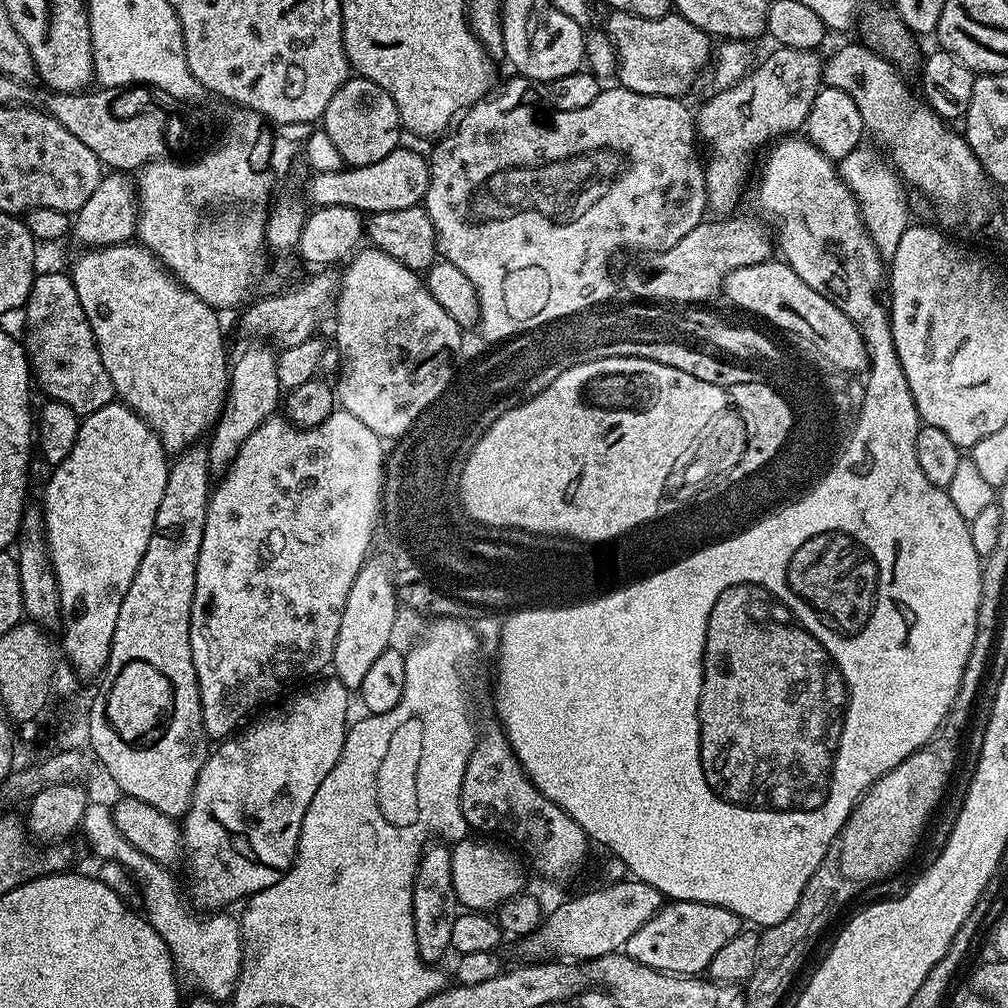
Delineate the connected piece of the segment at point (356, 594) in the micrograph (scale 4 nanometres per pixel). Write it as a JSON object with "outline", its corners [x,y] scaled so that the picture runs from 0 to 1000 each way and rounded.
{"outline":[[[362,558],[359,565],[355,565],[355,573],[351,573],[351,581],[347,581],[347,593],[343,593],[343,605],[339,605],[339,621],[335,621],[335,637],[331,641],[329,658],[327,660],[332,674],[341,678],[347,685],[355,685],[359,681],[359,673],[375,653],[390,638],[389,626],[393,623],[393,603],[395,604],[395,583],[391,578],[390,568],[385,568],[381,560]]]}

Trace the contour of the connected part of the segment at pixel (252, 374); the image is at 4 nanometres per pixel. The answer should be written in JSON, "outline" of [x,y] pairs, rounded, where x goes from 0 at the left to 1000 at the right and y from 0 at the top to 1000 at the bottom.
{"outline":[[[254,339],[238,354],[233,354],[227,370],[226,396],[206,438],[206,457],[211,469],[225,467],[230,456],[244,437],[267,414],[273,412],[280,397],[280,386],[276,377],[275,350],[265,345],[265,340]]]}

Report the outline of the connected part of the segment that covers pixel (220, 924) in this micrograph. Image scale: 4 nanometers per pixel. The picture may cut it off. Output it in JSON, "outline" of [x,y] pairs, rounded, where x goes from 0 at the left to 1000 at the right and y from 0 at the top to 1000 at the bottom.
{"outline":[[[88,797],[79,821],[93,848],[99,849],[100,854],[115,853],[130,865],[139,881],[142,908],[149,919],[157,923],[161,935],[165,935],[172,957],[182,975],[184,972],[185,975],[191,976],[194,982],[207,988],[209,992],[229,993],[230,983],[238,969],[238,955],[242,952],[237,912],[233,908],[225,909],[227,906],[222,903],[210,903],[205,907],[192,903],[191,898],[185,895],[184,886],[182,889],[175,882],[175,873],[169,867],[171,865],[152,851],[146,850],[121,829],[121,825],[114,819],[111,802],[107,798]]]}

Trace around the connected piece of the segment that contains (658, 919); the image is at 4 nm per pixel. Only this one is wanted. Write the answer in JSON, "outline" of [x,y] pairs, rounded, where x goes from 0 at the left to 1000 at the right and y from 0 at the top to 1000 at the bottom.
{"outline":[[[668,893],[660,896],[653,903],[653,907],[649,907],[649,911],[645,911],[645,915],[637,919],[637,923],[625,927],[617,943],[620,948],[629,950],[629,954],[635,954],[645,962],[690,970],[702,960],[708,946],[712,946],[712,942],[716,942],[716,938],[720,938],[720,935],[724,935],[724,931],[728,931],[735,924],[734,910],[716,899]]]}

